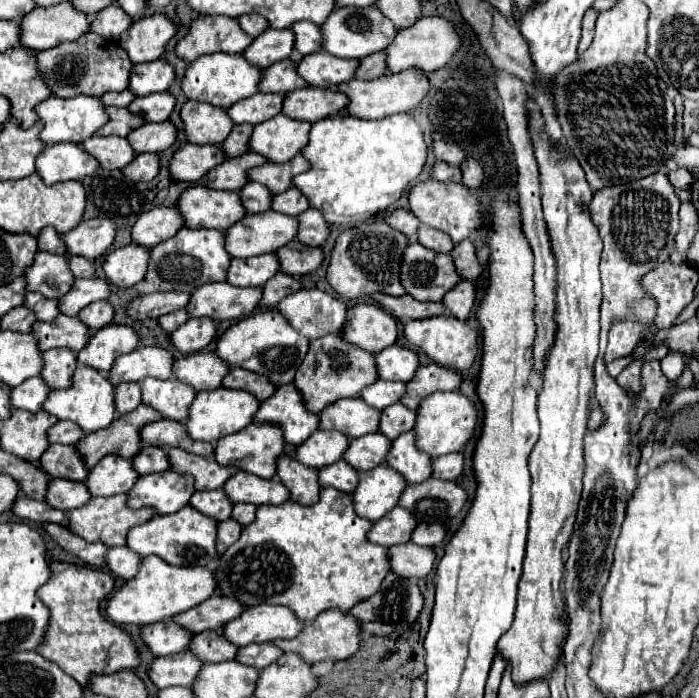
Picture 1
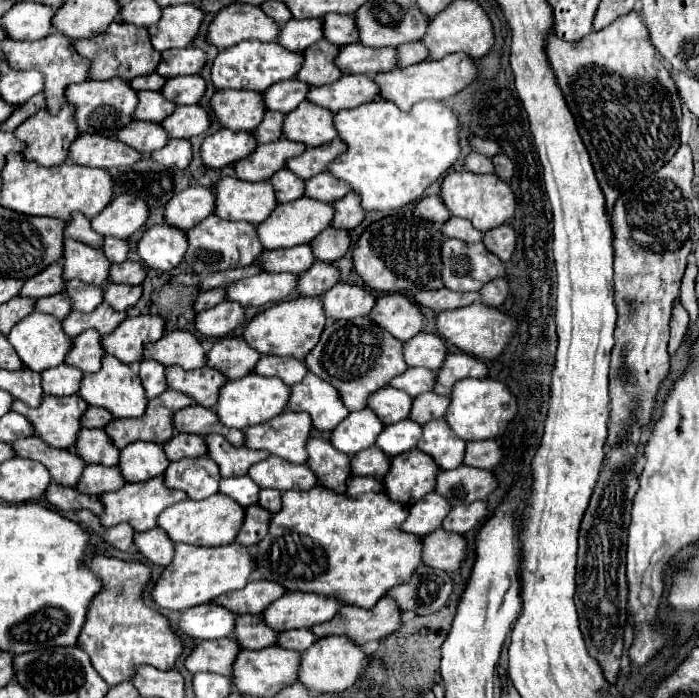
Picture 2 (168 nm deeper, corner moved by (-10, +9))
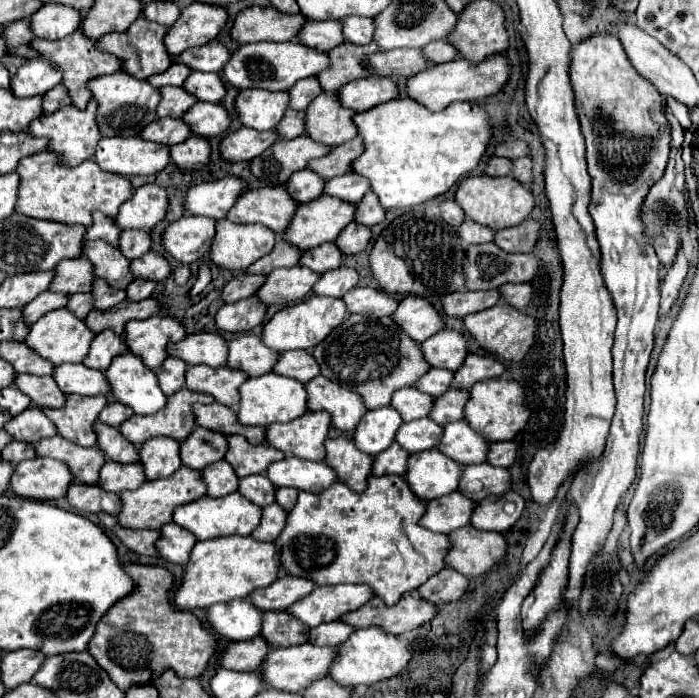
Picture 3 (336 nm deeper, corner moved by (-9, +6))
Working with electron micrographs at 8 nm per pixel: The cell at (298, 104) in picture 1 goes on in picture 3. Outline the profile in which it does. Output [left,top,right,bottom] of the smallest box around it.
[337,75,397,113]

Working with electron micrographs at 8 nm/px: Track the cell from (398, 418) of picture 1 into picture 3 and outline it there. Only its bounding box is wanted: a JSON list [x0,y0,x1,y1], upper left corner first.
[429,389,469,425]

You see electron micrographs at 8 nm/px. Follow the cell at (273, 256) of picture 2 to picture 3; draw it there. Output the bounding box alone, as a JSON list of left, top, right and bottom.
[299,243,341,273]

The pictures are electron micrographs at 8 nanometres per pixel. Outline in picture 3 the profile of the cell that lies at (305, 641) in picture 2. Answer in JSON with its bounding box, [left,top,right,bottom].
[309,621,353,647]

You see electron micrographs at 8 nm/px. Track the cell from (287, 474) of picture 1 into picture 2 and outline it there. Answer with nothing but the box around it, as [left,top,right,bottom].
[308,438,350,492]

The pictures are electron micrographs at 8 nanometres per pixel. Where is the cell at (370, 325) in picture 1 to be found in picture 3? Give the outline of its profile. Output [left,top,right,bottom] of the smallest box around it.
[391,295,445,343]

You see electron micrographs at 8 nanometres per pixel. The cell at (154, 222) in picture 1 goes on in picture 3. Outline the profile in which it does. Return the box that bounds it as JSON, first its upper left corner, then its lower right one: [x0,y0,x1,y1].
[183,177,245,221]

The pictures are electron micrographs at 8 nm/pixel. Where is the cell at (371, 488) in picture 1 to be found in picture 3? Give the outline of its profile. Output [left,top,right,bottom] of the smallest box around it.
[403,449,461,501]

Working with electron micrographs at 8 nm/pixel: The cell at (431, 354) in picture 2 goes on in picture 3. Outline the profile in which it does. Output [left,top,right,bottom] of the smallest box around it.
[421,329,467,371]

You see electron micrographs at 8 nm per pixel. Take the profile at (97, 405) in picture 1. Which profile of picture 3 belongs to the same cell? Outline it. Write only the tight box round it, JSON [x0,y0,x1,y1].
[105,353,165,415]

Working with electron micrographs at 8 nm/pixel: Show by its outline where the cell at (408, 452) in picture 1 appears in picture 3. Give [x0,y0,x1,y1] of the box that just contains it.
[437,421,487,467]

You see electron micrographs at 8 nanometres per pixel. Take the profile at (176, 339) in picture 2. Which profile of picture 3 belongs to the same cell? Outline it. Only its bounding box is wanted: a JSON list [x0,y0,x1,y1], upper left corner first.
[167,333,227,367]

